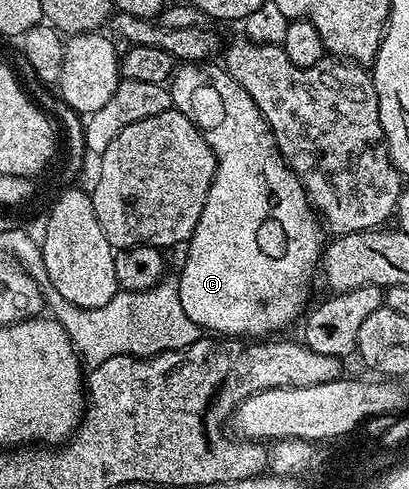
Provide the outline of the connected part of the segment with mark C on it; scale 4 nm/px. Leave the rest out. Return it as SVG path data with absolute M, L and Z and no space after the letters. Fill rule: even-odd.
M198 63L183 64L175 72L172 80L169 82L168 88L173 108L183 113L197 129L202 130L202 138L210 144L210 150L214 152L216 162L214 178L210 184L206 202L204 203L204 211L200 211L200 219L196 223L193 235L185 246L184 252L186 252L186 258L182 261L182 274L177 274L176 277L178 290L180 291L180 303L184 306L184 315L188 315L188 319L192 319L192 323L196 323L199 330L206 331L206 329L211 329L214 332L211 334L214 335L229 335L234 339L262 339L267 335L277 334L274 333L277 329L288 328L298 316L300 316L299 318L303 316L304 310L307 308L306 284L309 283L310 276L316 273L316 270L319 268L320 258L324 252L324 240L322 241L324 230L319 218L316 216L310 200L306 198L306 192L300 183L300 179L293 173L285 159L280 155L280 151L274 142L272 131L264 119L264 115L260 115L260 111L256 107L256 103L252 103L248 91L244 91L244 87L240 87L236 81L233 81L225 68L218 66L217 69L214 63L207 64L205 67Z

